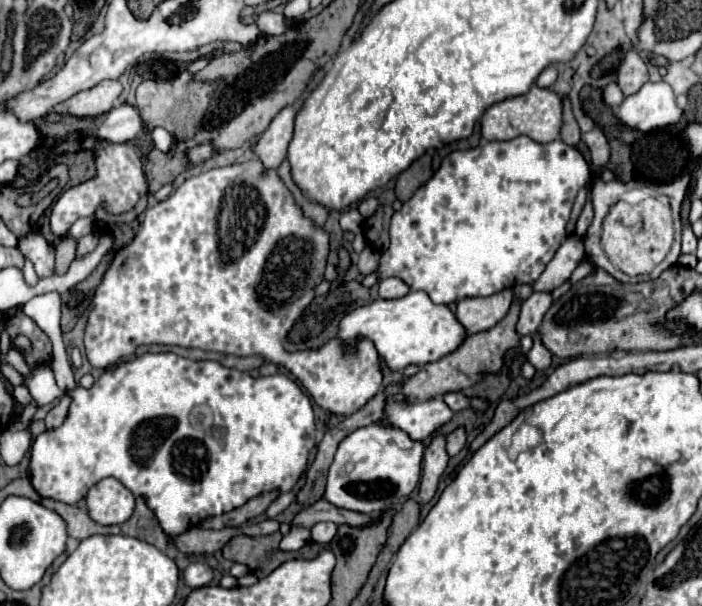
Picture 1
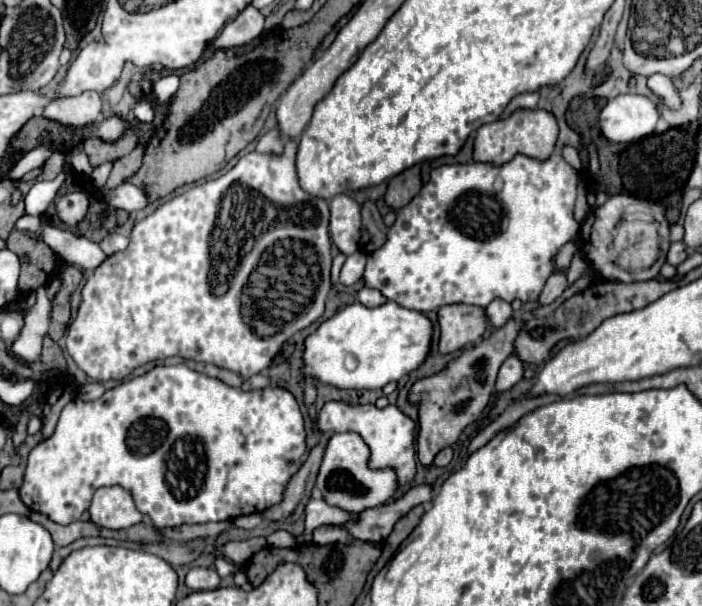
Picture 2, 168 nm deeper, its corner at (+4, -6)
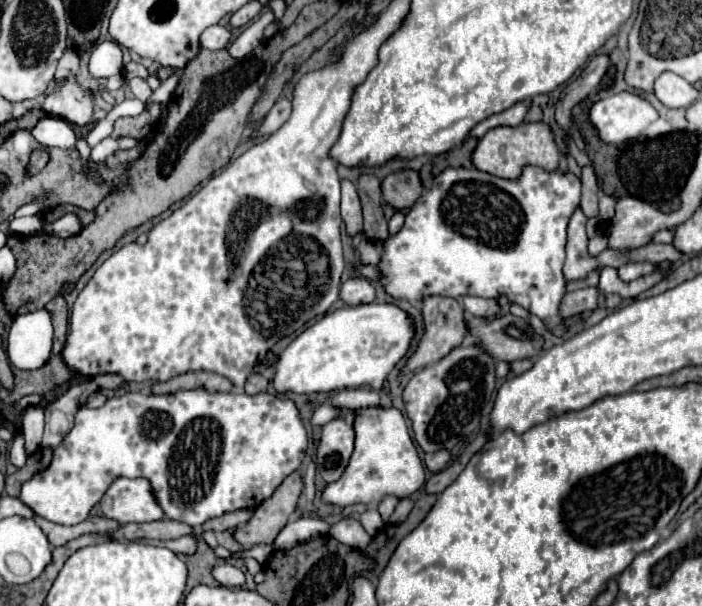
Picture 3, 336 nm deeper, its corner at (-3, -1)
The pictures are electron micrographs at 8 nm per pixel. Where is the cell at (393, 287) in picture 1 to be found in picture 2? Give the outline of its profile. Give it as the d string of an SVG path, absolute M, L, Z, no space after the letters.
M364 287L360 293L358 293L358 301L366 307L380 307L384 305L388 299L378 291L378 289L370 289L370 287Z

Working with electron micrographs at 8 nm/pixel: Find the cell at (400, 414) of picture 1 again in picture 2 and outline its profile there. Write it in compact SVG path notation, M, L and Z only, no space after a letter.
M328 401L320 415L318 415L318 427L322 433L338 433L338 431L356 431L370 447L370 467L382 469L382 467L394 467L398 471L400 485L408 483L416 473L416 449L414 449L414 429L416 423L404 415L396 405L388 405L386 409L378 409L376 405L346 405L340 401Z

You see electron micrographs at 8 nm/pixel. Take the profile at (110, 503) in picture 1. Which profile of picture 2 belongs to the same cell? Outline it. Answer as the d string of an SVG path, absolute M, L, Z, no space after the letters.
M118 485L96 489L88 511L92 523L104 529L126 529L142 521L132 495Z

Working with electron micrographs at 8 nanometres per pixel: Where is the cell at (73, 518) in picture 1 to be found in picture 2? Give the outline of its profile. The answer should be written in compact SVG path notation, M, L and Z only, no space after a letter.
M32 513L30 519L40 523L42 527L46 527L58 547L70 545L72 541L82 539L82 537L98 537L100 535L100 529L92 521L74 521L74 523L68 523L68 525L58 525L42 513Z

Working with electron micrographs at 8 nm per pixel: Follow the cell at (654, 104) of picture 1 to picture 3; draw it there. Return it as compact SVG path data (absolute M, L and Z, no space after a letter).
M631 92L605 96L589 110L589 120L597 128L599 138L607 144L621 144L637 138L657 118L657 110Z

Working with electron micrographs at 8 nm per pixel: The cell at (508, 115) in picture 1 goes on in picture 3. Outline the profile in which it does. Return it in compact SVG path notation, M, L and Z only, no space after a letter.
M531 122L531 124L521 124L515 128L493 128L489 130L477 144L475 152L473 152L473 166L481 172L499 176L499 178L507 178L507 180L515 180L521 176L521 170L525 166L539 166L545 172L553 172L559 168L559 150L555 146L553 134L549 130L547 124L543 122Z

